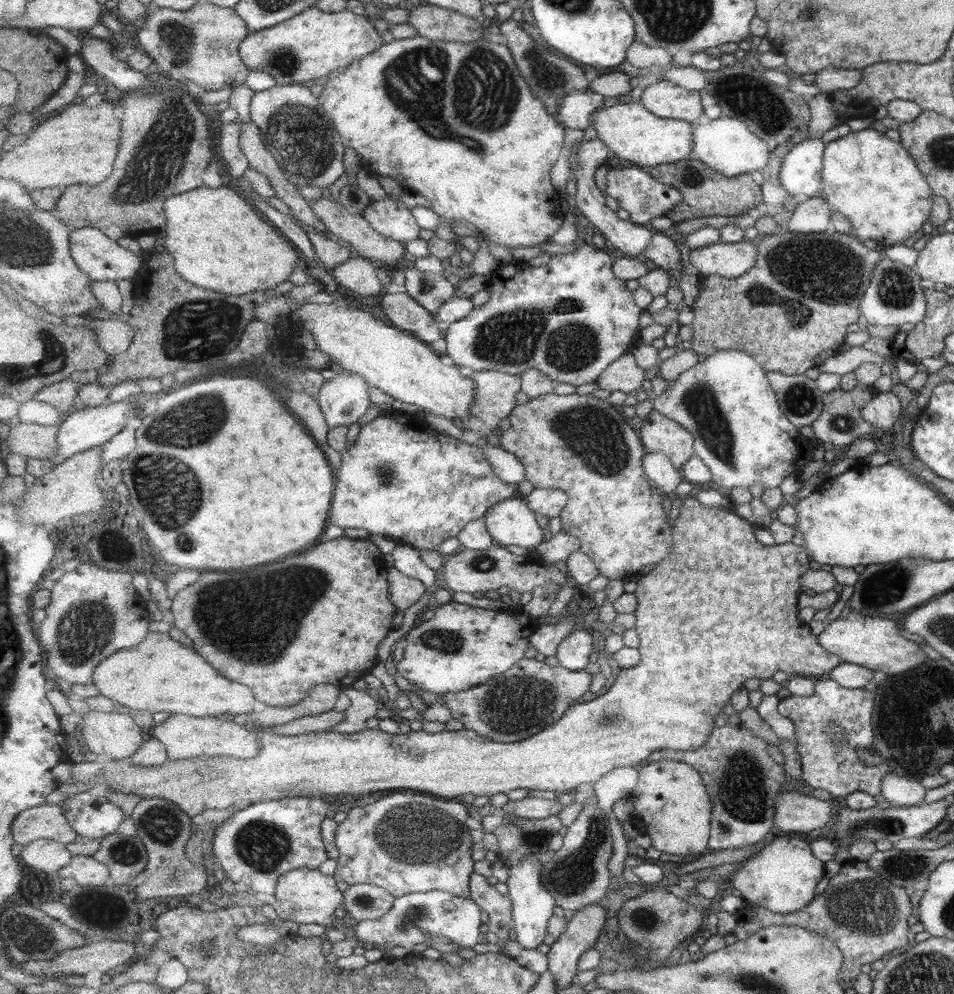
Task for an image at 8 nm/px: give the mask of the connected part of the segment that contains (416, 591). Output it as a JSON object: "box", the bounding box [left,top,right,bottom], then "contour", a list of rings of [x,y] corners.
{"box":[390,568,431,612],"contour":[[[398,568],[390,569],[390,596],[393,601],[396,612],[404,612],[407,608],[411,608],[413,604],[417,604],[425,592],[431,589],[421,580],[411,578],[403,574]]]}

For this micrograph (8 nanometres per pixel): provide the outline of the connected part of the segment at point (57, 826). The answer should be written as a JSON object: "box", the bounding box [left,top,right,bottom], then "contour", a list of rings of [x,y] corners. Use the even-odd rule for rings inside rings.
{"box":[13,804,81,846],"contour":[[[45,804],[21,812],[15,818],[13,833],[15,842],[24,846],[36,838],[49,838],[65,845],[81,839],[67,821],[62,805]]]}

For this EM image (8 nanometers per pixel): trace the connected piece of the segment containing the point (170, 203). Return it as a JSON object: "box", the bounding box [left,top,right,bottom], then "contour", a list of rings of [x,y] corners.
{"box":[163,186,299,296],"contour":[[[232,186],[211,189],[195,188],[193,192],[173,196],[166,202],[166,216],[169,218],[169,234],[163,250],[175,258],[177,270],[189,282],[233,296],[243,296],[258,290],[277,288],[281,282],[289,280],[299,260],[297,248],[272,225],[249,202],[247,197],[239,196]]]}

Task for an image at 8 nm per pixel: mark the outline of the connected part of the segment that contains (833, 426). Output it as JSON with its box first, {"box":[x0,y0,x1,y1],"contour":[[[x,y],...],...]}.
{"box":[810,383,873,448],"contour":[[[858,383],[849,392],[837,387],[831,390],[831,392],[822,393],[821,414],[810,424],[810,428],[813,430],[814,441],[819,443],[831,442],[835,448],[847,446],[853,440],[859,439],[861,434],[870,432],[873,425],[869,424],[861,416],[861,410],[873,398],[873,395],[872,388]]]}

